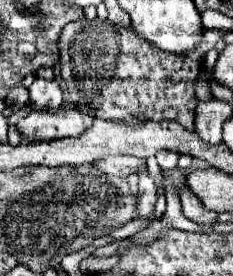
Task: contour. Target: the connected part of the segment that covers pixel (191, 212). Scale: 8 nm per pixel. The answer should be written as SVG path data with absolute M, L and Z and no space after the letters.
M183 187L183 193L181 193L181 203L183 203L183 213L187 219L195 221L195 223L201 223L201 225L211 225L211 223L217 223L217 211L209 211L201 205L201 201L189 191L189 187Z

